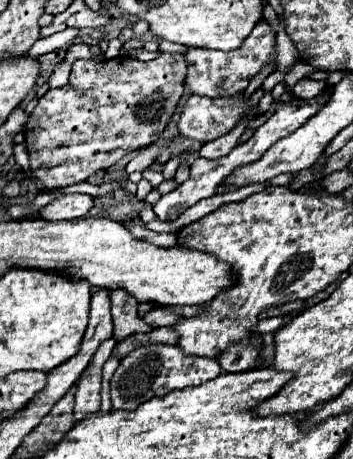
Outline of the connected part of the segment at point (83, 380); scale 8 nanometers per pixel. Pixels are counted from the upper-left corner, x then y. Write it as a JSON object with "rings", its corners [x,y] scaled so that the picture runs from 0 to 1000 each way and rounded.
{"rings":[[[300,743],[272,760],[261,786],[238,804],[232,821],[215,830],[215,869],[210,869],[210,913],[227,917],[249,900],[283,891],[283,830],[289,830],[289,795],[306,786],[317,769],[317,743]]]}

